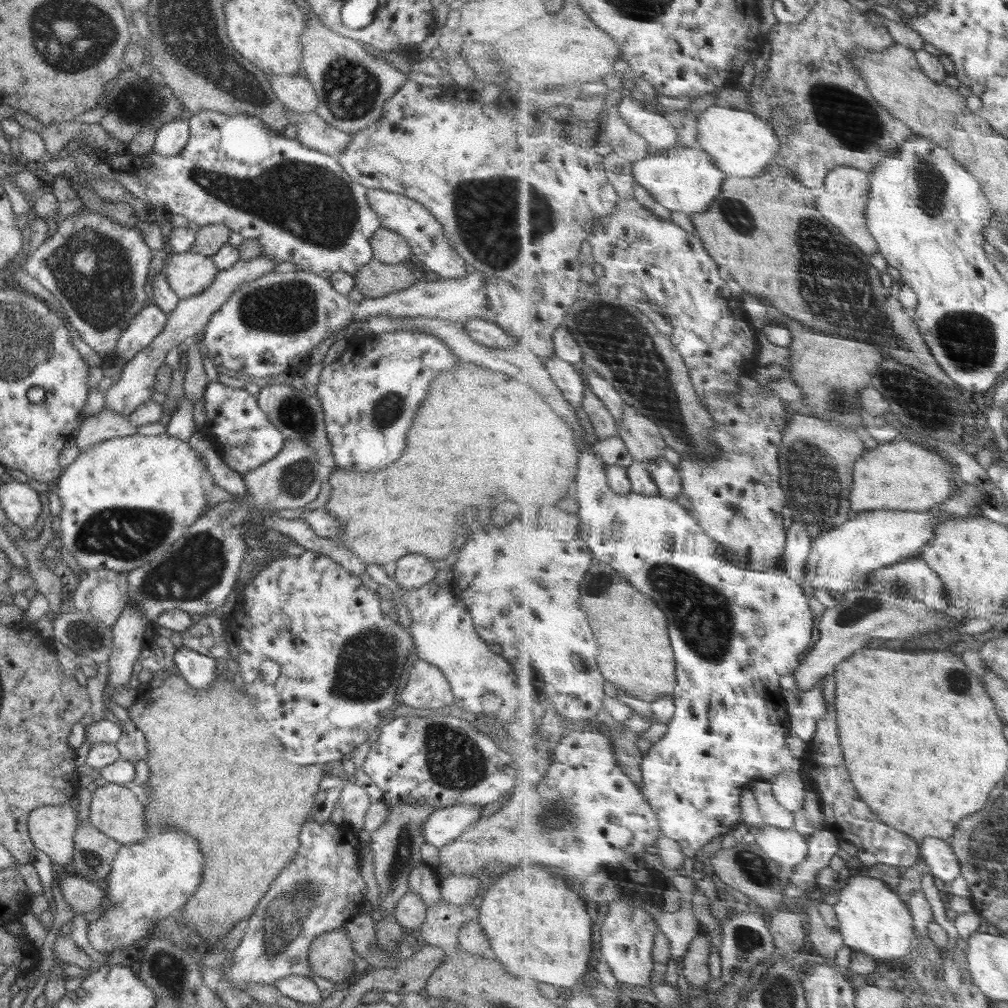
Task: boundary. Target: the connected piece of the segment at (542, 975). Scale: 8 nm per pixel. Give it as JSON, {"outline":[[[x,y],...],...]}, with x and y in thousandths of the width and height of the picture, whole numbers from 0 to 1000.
{"outline":[[[542,859],[514,861],[514,863],[509,861],[506,867],[496,869],[484,883],[479,883],[477,887],[480,887],[478,895],[475,891],[471,897],[476,909],[473,912],[486,933],[488,948],[494,948],[494,952],[500,956],[500,960],[508,968],[530,970],[530,972],[538,972],[538,974],[554,976],[554,978],[571,978],[579,970],[587,950],[587,937],[591,937],[587,935],[589,915],[581,901],[582,891],[577,893],[562,877],[560,871],[542,863]]]}

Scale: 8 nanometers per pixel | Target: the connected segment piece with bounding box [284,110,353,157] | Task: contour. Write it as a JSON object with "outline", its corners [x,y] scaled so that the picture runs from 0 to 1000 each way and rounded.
{"outline":[[[287,109],[282,115],[287,117],[287,123],[296,124],[295,139],[310,149],[333,156],[337,155],[349,140],[347,132],[324,123],[313,111],[297,113]]]}

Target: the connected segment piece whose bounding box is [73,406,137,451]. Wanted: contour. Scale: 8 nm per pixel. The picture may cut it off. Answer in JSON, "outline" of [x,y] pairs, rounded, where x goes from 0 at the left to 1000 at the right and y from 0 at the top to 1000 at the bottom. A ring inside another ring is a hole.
{"outline":[[[105,403],[97,411],[82,412],[72,432],[79,447],[85,447],[99,438],[136,430],[136,424],[129,421],[127,413],[107,407]]]}

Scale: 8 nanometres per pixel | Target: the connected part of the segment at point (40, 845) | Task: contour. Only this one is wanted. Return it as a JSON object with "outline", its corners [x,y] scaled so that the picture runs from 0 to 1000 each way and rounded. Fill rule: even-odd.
{"outline":[[[74,795],[60,799],[46,799],[30,806],[27,818],[36,842],[45,845],[62,860],[69,860],[73,847],[73,825],[80,815]]]}

